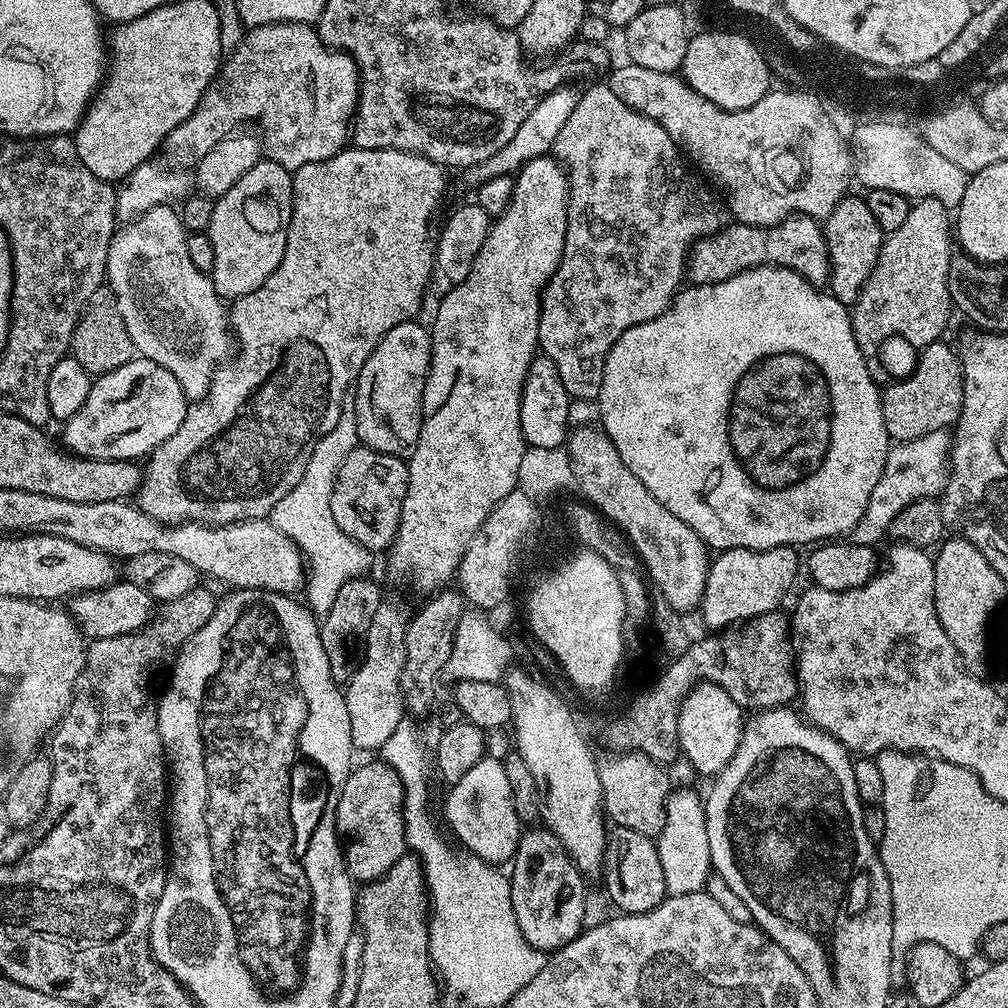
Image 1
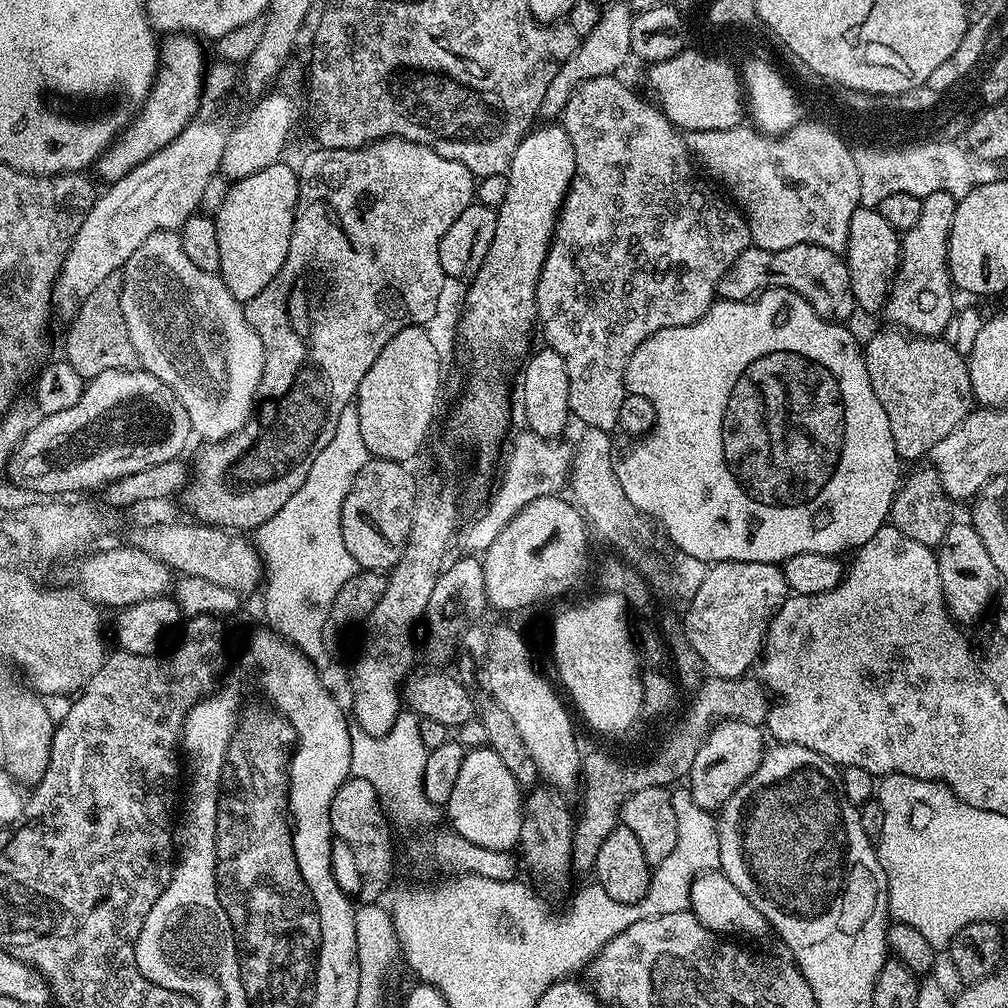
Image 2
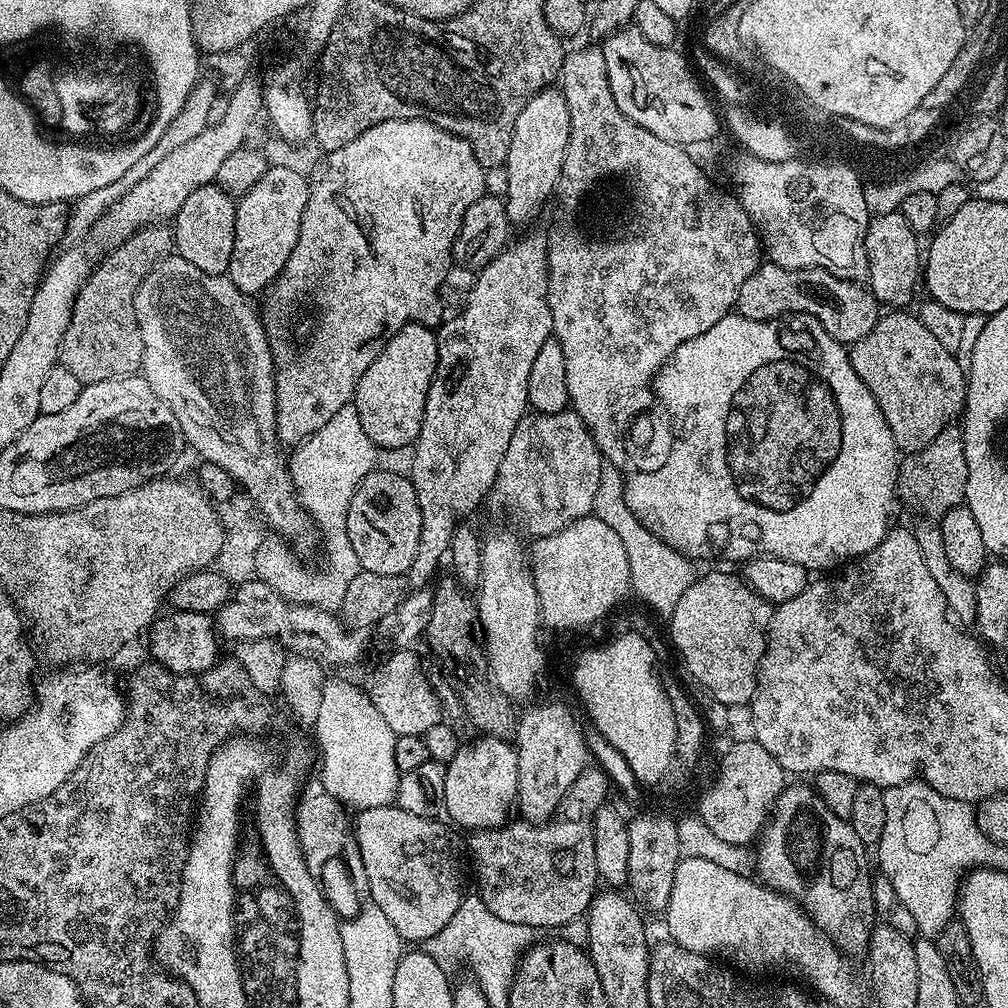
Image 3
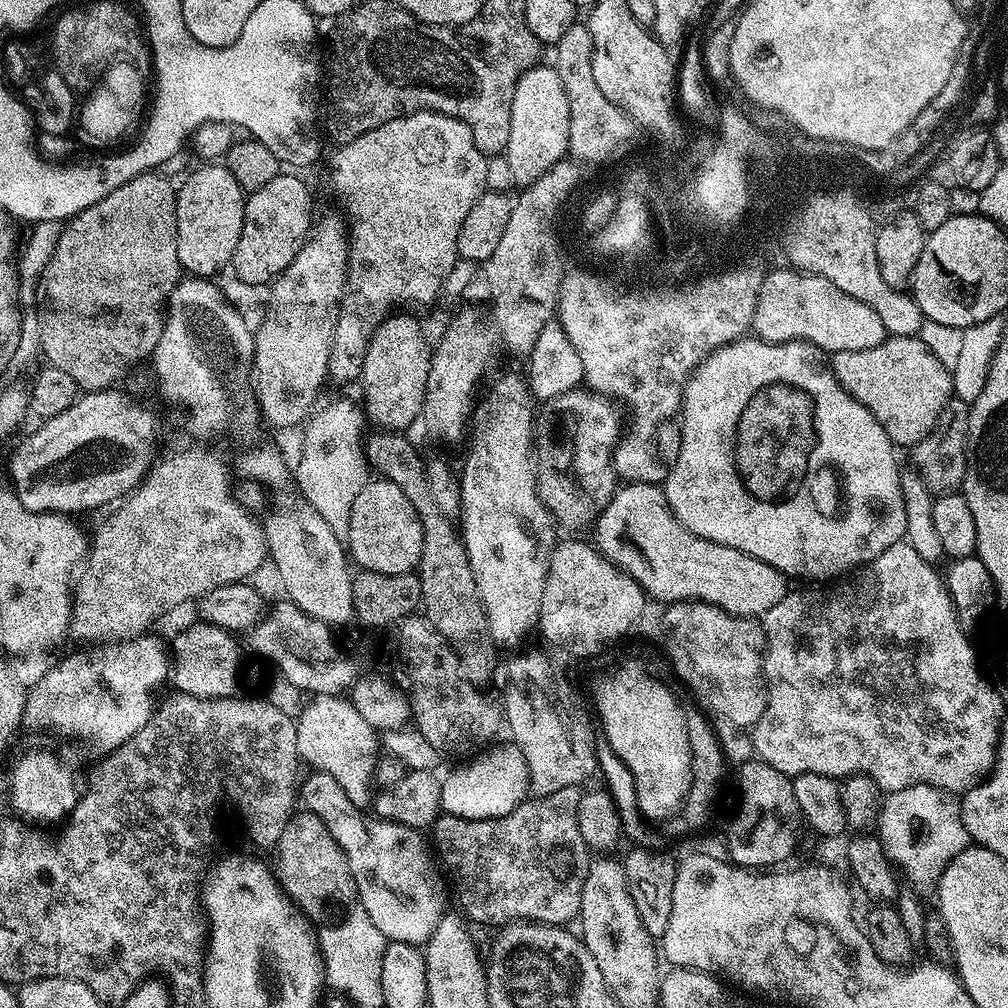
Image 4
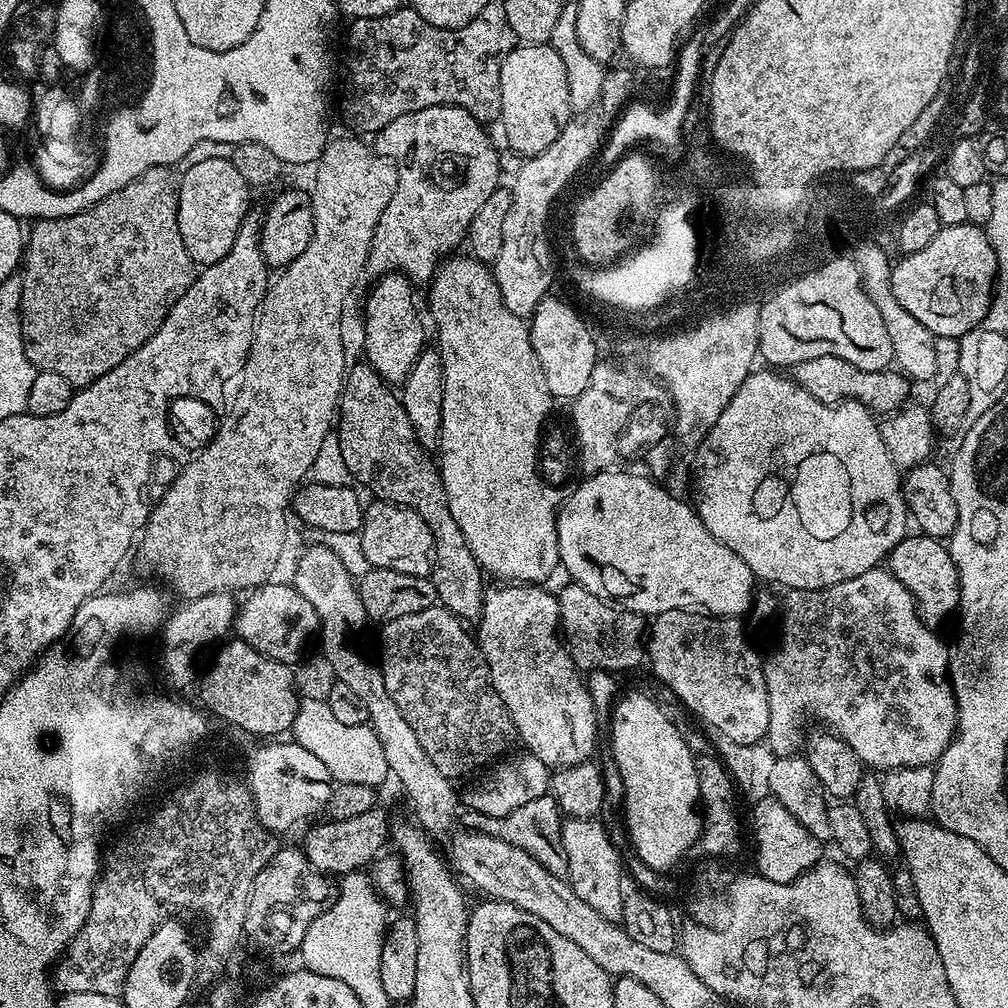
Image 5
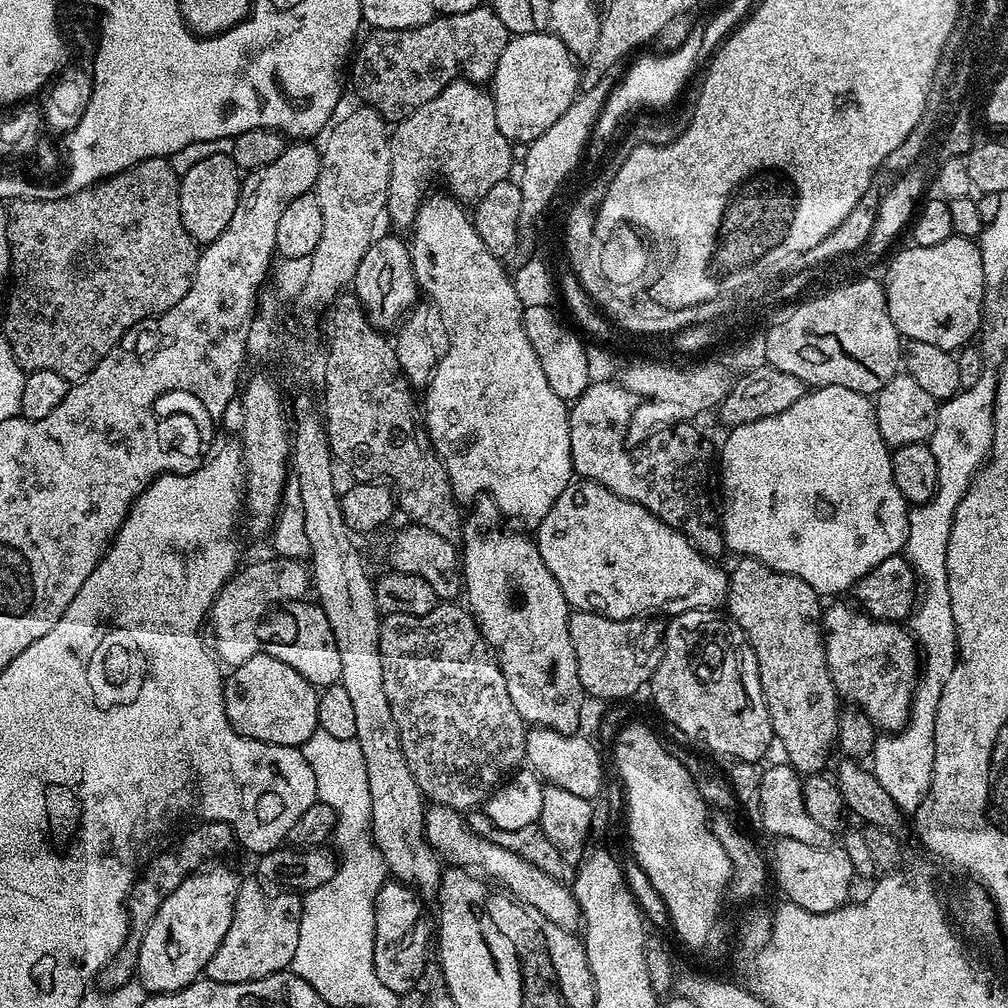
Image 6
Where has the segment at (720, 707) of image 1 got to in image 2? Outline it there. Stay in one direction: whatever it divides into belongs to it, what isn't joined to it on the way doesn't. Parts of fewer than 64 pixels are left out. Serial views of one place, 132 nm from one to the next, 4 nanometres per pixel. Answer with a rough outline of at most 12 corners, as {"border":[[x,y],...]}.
{"border":[[721,719],[686,787],[715,813],[766,751],[757,725]]}

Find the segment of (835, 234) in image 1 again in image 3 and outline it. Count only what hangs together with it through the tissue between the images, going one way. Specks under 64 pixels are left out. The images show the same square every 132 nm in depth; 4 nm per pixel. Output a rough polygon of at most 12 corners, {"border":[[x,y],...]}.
{"border":[[899,210],[871,217],[866,284],[904,310],[922,280],[921,237]]}

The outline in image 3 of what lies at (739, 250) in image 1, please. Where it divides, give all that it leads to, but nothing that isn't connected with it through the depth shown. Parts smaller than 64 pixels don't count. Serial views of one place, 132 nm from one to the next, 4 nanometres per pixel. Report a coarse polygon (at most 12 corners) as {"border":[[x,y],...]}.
{"border":[[761,263],[738,290],[751,320],[805,312],[845,346],[882,315],[863,283]]}

